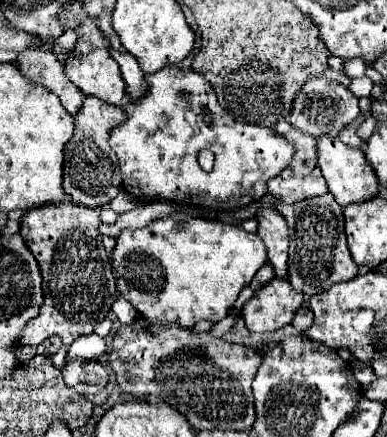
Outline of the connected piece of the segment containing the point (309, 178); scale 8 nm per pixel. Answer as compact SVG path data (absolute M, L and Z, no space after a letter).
M318 162L292 164L290 170L284 170L284 174L278 174L278 178L272 178L266 186L270 194L284 200L286 204L294 204L298 200L322 196L328 192Z

